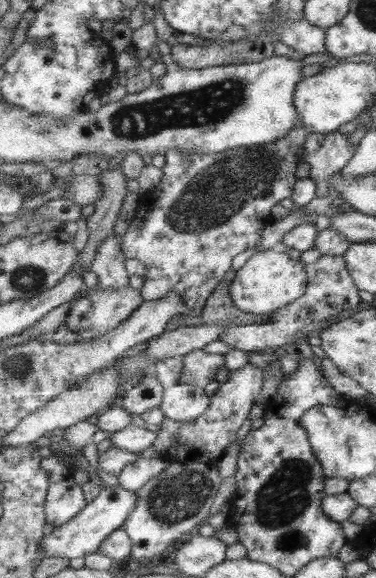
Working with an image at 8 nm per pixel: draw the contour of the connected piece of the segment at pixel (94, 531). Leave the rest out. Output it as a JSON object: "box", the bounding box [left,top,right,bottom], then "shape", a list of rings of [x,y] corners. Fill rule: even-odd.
{"box":[41,484,139,558],"shape":[[[119,484],[114,487],[105,486],[74,520],[61,527],[50,528],[41,542],[41,548],[47,557],[85,558],[89,554],[99,553],[101,544],[126,524],[127,518],[135,510],[139,495],[133,489],[127,489]]]}

